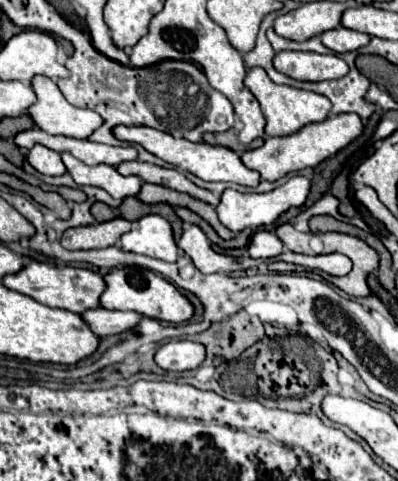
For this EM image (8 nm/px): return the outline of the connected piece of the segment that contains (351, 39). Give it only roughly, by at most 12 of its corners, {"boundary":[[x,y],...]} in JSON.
{"boundary":[[336,27],[320,35],[334,53],[356,51],[370,41],[366,33]]}

